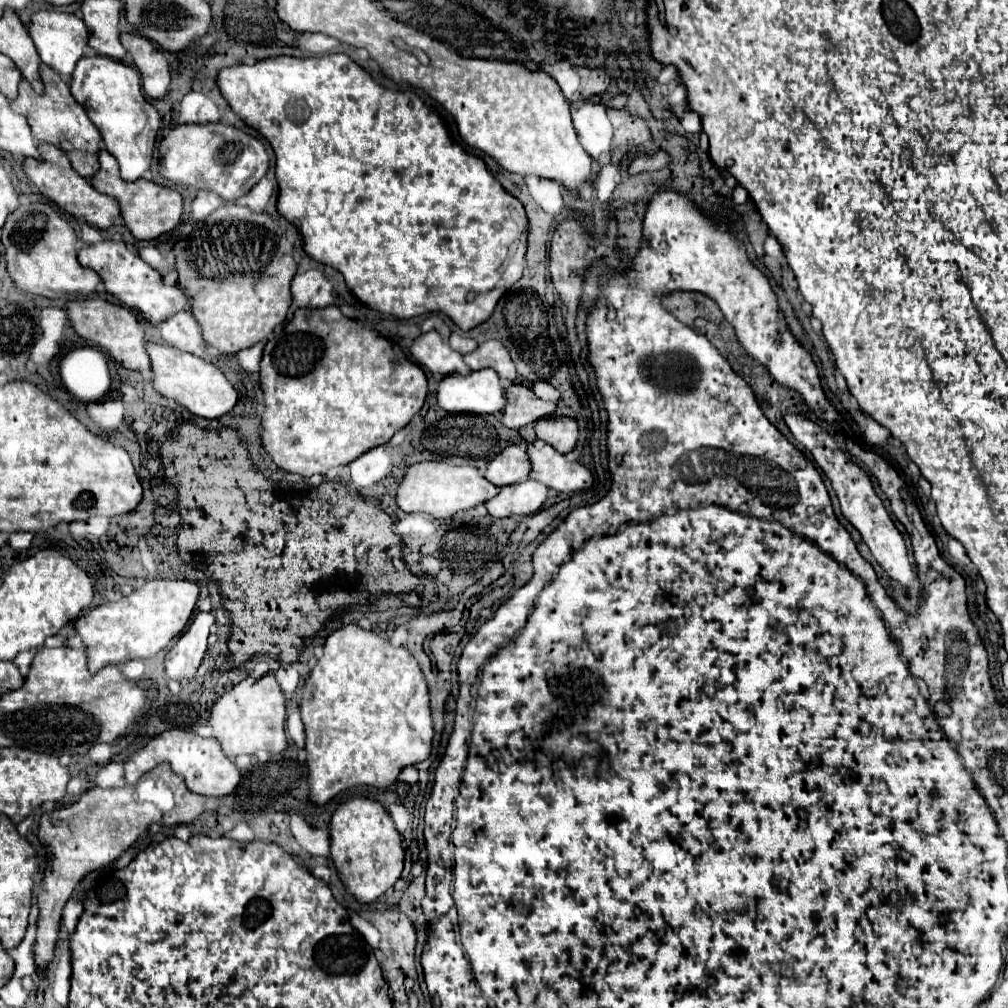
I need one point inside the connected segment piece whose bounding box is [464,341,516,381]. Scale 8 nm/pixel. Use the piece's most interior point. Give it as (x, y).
(493, 354)

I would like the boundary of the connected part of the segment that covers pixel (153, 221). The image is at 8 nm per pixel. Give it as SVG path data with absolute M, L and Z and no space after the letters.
M102 149L100 151L100 171L98 171L98 175L94 175L92 185L96 191L118 199L118 203L122 207L122 219L126 221L128 229L132 231L132 235L136 239L156 239L164 233L170 233L172 229L176 229L180 225L184 199L176 189L158 185L154 181L146 181L146 179L124 181L118 173L120 173L118 161L106 149Z

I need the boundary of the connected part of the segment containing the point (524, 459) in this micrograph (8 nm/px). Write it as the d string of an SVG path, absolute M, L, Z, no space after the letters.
M510 445L490 461L490 465L486 469L486 479L498 487L514 485L514 483L528 479L530 471L532 471L530 467L532 467L532 463L530 463L526 447Z

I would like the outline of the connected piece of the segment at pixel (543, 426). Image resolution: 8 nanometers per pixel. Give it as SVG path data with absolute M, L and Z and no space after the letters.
M552 415L536 423L536 437L550 443L562 455L570 453L578 443L580 427L578 421L572 417L558 417Z

